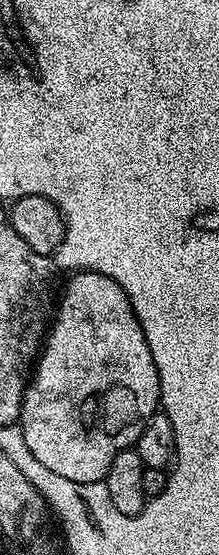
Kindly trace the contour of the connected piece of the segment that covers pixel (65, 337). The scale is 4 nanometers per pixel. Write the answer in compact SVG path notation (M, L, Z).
M77 270L70 276L73 277L70 278L69 285L66 288L64 285L63 291L60 293L59 303L56 305L55 315L51 320L51 327L48 329L43 347L35 361L31 379L25 386L19 427L27 442L27 450L31 450L31 454L35 454L35 458L39 458L39 462L43 462L43 466L47 466L47 470L55 470L55 474L60 474L63 478L71 478L71 482L100 485L111 470L111 462L115 462L115 454L130 451L136 445L139 434L143 434L149 419L153 417L154 412L158 411L161 402L159 374L155 370L155 358L151 358L147 338L139 326L128 294L111 277L98 272Z

